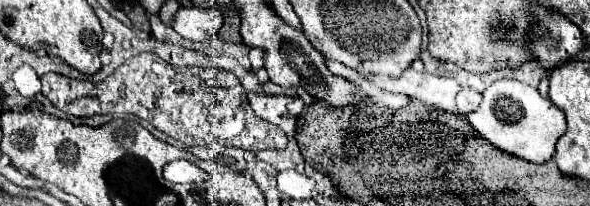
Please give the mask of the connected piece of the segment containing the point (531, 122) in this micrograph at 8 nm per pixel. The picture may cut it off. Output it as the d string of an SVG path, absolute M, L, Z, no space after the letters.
M509 78L493 82L483 92L481 106L465 118L481 134L481 138L497 150L505 150L507 154L535 164L545 164L551 160L557 140L567 130L563 112L549 98L543 98L537 88Z

